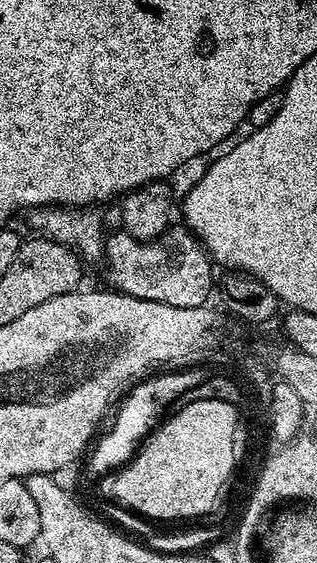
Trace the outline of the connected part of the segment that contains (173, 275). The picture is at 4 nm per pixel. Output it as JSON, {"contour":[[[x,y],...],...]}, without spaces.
{"contour":[[[171,225],[166,228],[156,241],[147,241],[132,237],[123,229],[116,230],[115,235],[107,234],[104,239],[104,264],[106,275],[110,278],[109,286],[113,290],[131,295],[144,301],[160,301],[164,305],[172,305],[180,309],[196,309],[207,306],[206,299],[216,287],[215,264],[196,236],[191,235],[190,228],[185,225]]]}

